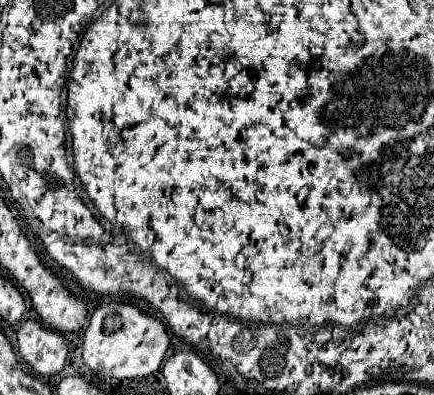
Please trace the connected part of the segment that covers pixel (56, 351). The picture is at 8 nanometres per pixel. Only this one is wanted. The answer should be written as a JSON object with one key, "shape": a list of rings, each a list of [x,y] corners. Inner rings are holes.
{"shape":[[[25,320],[17,330],[17,346],[23,360],[37,376],[49,378],[63,370],[67,340],[63,334],[45,328],[37,320]]]}

